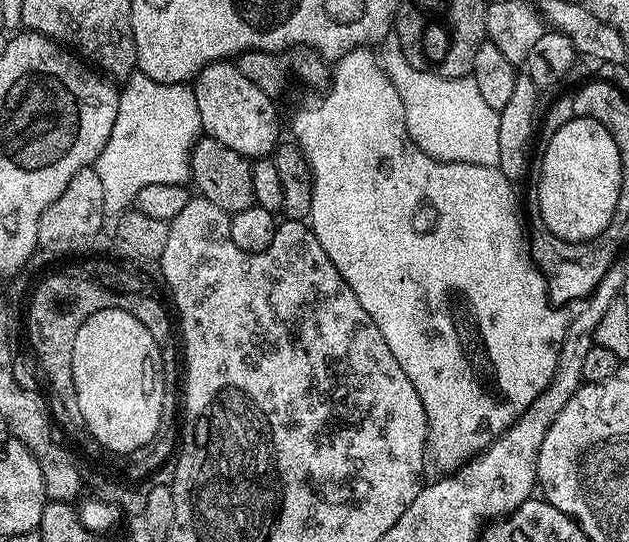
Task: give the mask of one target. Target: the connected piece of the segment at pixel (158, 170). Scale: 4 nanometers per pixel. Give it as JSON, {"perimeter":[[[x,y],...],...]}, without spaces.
{"perimeter":[[[135,72],[123,85],[112,135],[92,166],[100,175],[104,207],[110,215],[127,212],[138,192],[152,183],[186,185],[190,181],[190,152],[202,133],[196,95],[189,84],[156,83],[156,79]]]}

